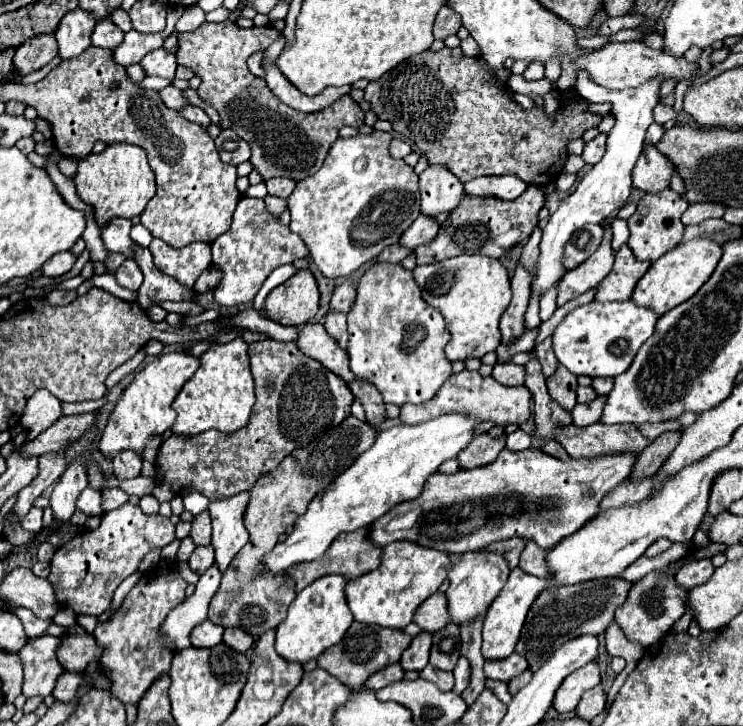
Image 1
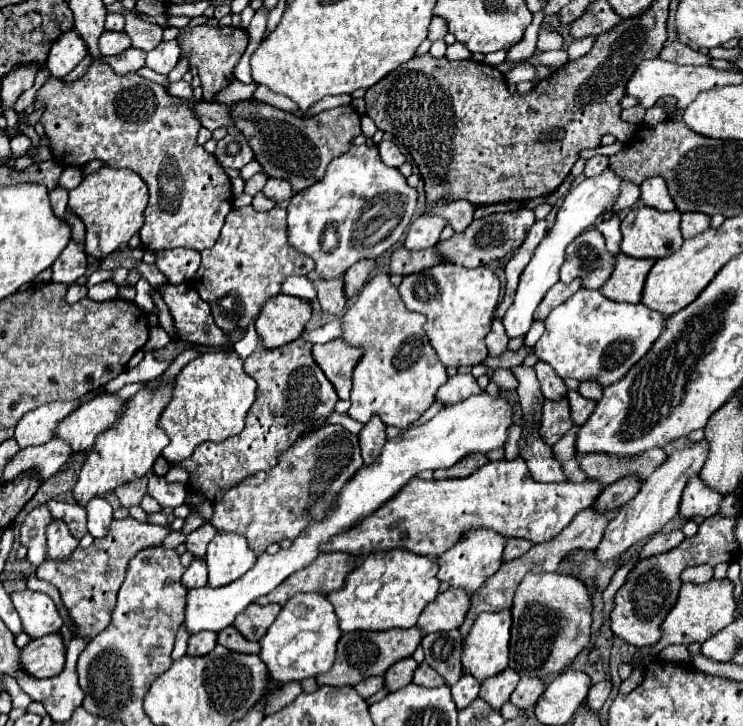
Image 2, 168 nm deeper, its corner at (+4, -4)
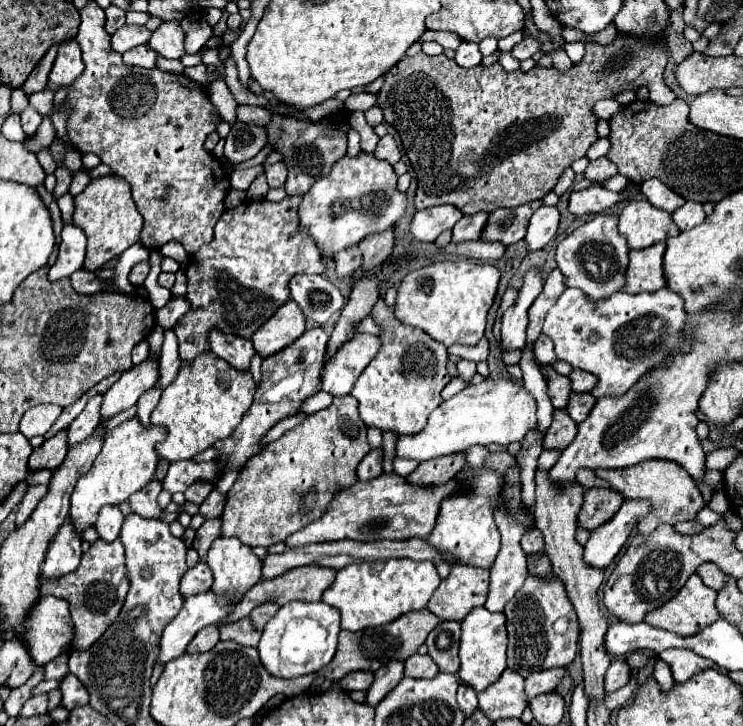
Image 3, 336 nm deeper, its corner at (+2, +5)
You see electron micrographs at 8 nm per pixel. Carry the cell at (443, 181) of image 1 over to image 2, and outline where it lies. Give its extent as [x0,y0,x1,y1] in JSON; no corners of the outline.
[427,201,475,233]

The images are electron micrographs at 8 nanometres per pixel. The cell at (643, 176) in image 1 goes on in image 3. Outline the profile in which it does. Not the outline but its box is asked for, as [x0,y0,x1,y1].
[641,178,685,212]

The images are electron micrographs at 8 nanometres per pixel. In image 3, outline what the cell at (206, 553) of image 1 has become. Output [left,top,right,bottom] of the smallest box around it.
[181,562,213,596]

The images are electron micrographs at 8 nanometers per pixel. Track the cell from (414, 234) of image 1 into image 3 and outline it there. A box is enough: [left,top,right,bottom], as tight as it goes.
[411,204,461,242]

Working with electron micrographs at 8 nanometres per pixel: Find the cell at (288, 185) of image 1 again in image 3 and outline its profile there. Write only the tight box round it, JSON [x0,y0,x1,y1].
[265,162,287,188]

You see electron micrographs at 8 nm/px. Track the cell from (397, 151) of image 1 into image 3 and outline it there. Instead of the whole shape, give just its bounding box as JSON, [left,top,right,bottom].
[373,134,401,164]

